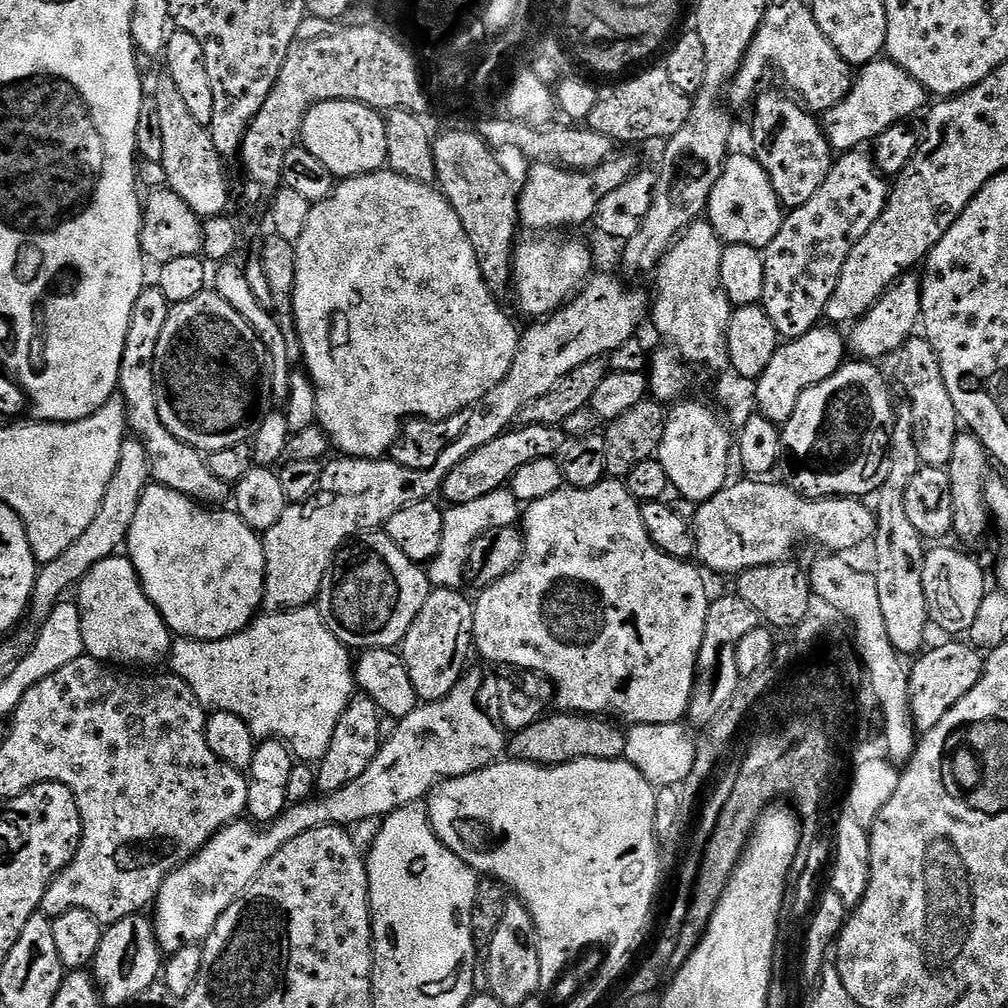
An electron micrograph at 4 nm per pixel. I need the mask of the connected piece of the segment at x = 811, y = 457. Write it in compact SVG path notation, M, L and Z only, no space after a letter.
M846 362L826 382L818 382L818 386L810 386L798 398L798 406L794 406L794 414L782 426L782 448L786 453L786 468L788 464L788 477L786 483L796 493L810 500L827 500L829 498L868 498L868 495L879 493L882 482L886 482L888 473L888 443L892 437L892 422L894 419L894 403L888 393L888 384L879 372L877 365L872 362Z

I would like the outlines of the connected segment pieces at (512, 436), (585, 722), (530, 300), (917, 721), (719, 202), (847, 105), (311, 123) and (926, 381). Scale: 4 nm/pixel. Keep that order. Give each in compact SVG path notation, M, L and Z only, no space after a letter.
M541 424L513 426L498 438L494 438L494 442L478 446L474 454L466 454L466 458L462 458L462 462L458 462L458 466L454 466L450 474L446 474L444 483L440 485L439 495L444 496L443 503L448 506L486 498L486 494L505 487L512 476L518 474L518 470L522 470L522 466L527 466L529 462L538 462L538 458L559 457L565 447L566 437L563 427Z
M545 715L538 722L526 726L526 730L511 733L511 759L521 760L527 764L551 766L569 764L575 760L619 760L623 757L626 750L626 732L623 727L599 716L552 715Z
M536 234L533 240L521 239L512 253L511 291L516 291L516 304L524 316L532 318L547 318L552 313L565 307L568 301L584 287L586 281L593 275L592 252L580 240L559 240L556 234Z
M940 644L937 648L930 648L915 657L916 665L911 665L908 674L912 722L920 734L934 730L934 726L938 726L943 716L956 705L958 698L974 690L978 678L984 673L985 657L979 656L968 644Z
M729 155L718 182L714 182L706 209L706 218L721 243L750 245L763 250L778 236L785 215L766 170L762 170L756 157Z
M887 58L872 60L859 69L846 98L842 98L838 106L823 113L824 133L832 143L833 153L854 152L890 130L890 126L911 121L911 116L924 103L927 105L929 100L929 93L924 91L915 78L906 74L906 70L902 70Z
M323 100L313 104L302 122L299 143L319 158L337 178L365 176L387 165L385 117L379 111L353 100Z
M913 334L895 353L894 360L897 360L896 380L901 390L908 395L905 396L906 403L910 406L910 422L914 422L914 446L918 446L920 463L926 467L947 469L962 425L958 410L954 410L950 390L946 390L938 354L934 354L934 346L930 346L927 336Z

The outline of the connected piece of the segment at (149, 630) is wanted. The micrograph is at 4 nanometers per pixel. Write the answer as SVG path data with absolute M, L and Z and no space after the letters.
M117 554L98 562L84 575L78 585L80 605L80 625L82 642L87 655L93 656L101 664L119 666L124 670L152 670L155 664L163 665L172 652L173 633L168 631L168 623L150 602L140 584L140 576L127 555Z

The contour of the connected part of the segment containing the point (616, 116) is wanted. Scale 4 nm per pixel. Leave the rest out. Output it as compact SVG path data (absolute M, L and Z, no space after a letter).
M656 66L597 99L594 110L590 110L587 127L610 138L617 145L640 144L643 140L667 141L669 136L678 134L692 113L693 97L682 94L670 82L670 74L663 66Z

